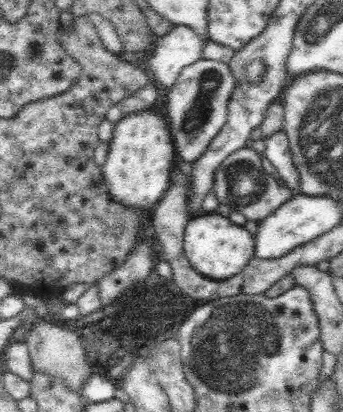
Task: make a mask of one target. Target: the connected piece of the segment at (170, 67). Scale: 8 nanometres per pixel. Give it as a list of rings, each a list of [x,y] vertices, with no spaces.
[[[174,25],[169,34],[156,37],[153,51],[145,56],[147,74],[169,91],[183,67],[201,59],[205,43],[191,26]]]

